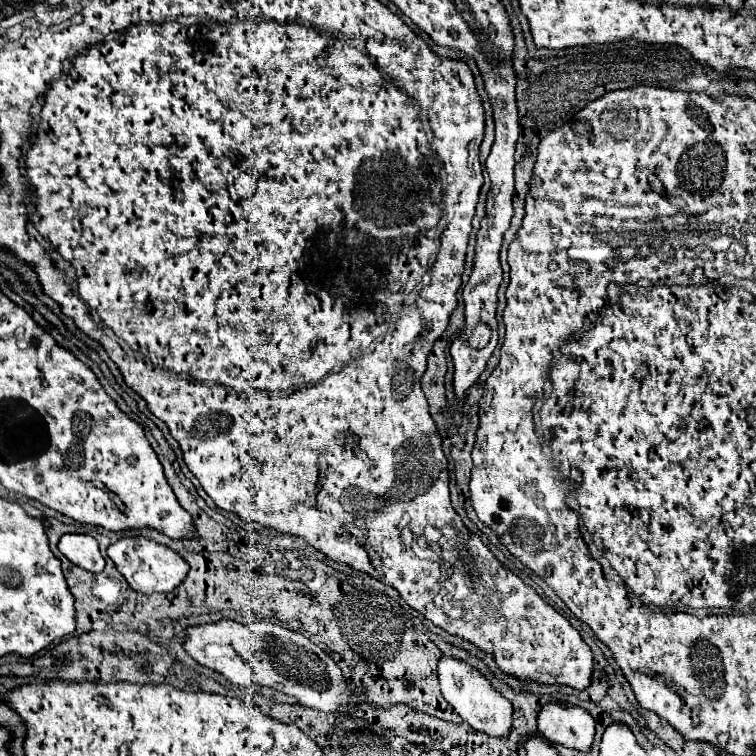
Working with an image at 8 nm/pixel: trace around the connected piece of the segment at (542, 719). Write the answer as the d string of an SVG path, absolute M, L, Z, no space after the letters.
M542 706L538 714L538 730L546 740L580 752L590 752L594 742L594 718L578 706Z

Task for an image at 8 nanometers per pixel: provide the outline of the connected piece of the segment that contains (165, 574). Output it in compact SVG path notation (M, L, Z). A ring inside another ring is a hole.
M142 536L116 540L108 548L108 556L116 564L118 572L126 578L128 586L134 592L142 592L142 594L154 594L154 592L164 592L166 594L166 592L172 592L174 588L180 586L180 582L186 578L186 572L188 572L188 564L184 562L184 558L178 552L174 552L174 550L154 542L154 540L142 538Z

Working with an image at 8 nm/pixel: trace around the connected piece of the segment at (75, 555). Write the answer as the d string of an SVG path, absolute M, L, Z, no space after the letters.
M64 534L60 538L58 548L70 562L84 570L90 572L104 570L104 556L100 554L98 542L88 534Z

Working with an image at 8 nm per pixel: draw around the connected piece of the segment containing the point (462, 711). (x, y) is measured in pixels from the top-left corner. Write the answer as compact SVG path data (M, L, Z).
M440 658L438 662L438 680L444 700L454 708L454 712L468 722L474 730L484 732L488 736L508 736L512 728L512 704L496 692L490 682L466 662L454 658Z

